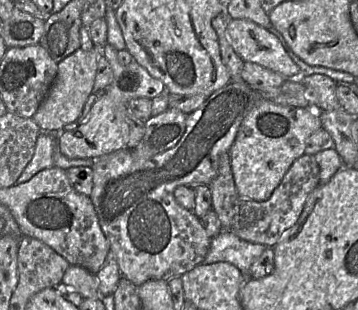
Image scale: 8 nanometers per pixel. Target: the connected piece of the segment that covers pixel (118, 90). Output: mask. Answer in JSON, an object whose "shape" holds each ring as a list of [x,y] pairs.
{"shape":[[[106,43],[104,56],[110,63],[113,72],[113,81],[103,94],[93,104],[84,122],[74,130],[63,131],[57,138],[57,146],[60,152],[70,159],[98,158],[126,147],[129,139],[128,110],[126,104],[133,98],[153,98],[165,91],[165,85],[160,80],[138,64],[135,60],[127,65],[119,63],[117,50]]]}

